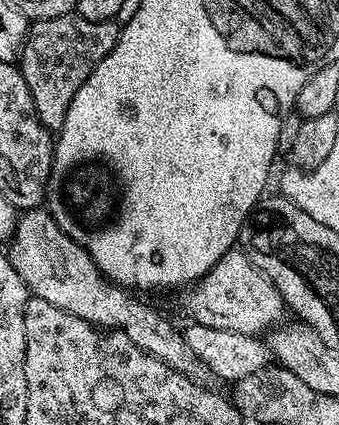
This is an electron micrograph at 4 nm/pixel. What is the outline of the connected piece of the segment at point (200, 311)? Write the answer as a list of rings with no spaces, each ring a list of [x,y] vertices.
[[[230,249],[222,255],[204,273],[197,287],[200,287],[197,291],[187,292],[188,300],[184,303],[193,324],[260,337],[271,332],[285,318],[284,298],[275,285],[248,260],[243,250]]]

